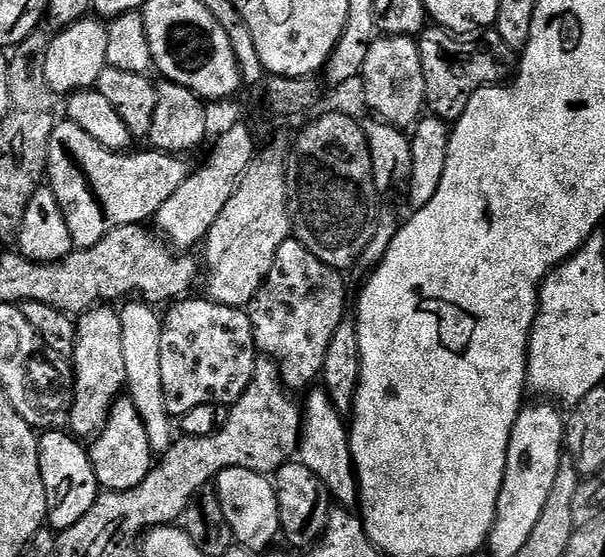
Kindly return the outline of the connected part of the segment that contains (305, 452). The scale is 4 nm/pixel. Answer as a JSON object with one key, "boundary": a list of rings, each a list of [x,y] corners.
{"boundary":[[[311,389],[306,392],[307,404],[302,404],[303,432],[299,434],[298,462],[304,463],[312,473],[321,477],[321,485],[330,493],[340,508],[351,509],[359,501],[359,478],[355,476],[353,462],[353,439],[344,412],[336,409],[327,392]]]}

